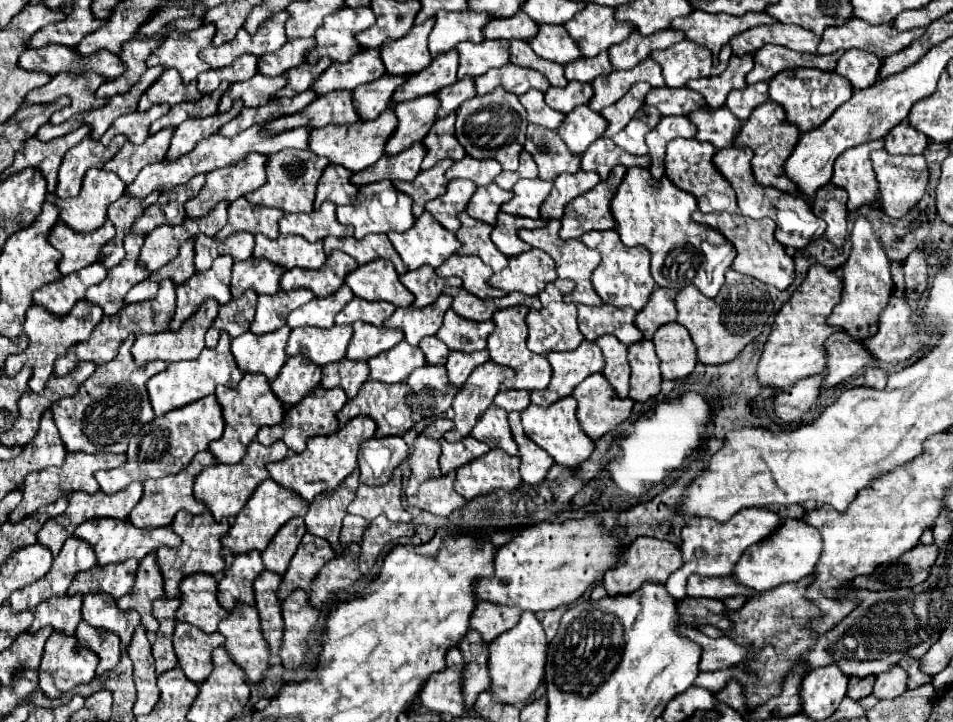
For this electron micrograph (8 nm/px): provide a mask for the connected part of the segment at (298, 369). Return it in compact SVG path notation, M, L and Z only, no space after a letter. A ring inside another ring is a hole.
M289 357L279 375L271 381L273 393L285 407L291 407L321 383L321 371L323 369L313 365L307 357Z

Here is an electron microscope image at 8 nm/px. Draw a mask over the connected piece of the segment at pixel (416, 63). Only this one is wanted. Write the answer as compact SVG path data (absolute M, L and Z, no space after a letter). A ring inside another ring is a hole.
M433 19L421 25L413 25L413 29L405 37L397 41L387 41L379 49L389 75L413 75L429 67L431 53L427 47L427 37L433 25L435 25Z

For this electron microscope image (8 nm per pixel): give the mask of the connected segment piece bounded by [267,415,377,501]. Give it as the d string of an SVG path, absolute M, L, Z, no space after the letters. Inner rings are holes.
M357 415L353 417L347 425L343 425L337 433L333 435L325 435L325 437L311 437L307 441L307 449L299 455L289 455L277 463L269 463L269 475L271 479L275 479L279 485L283 485L285 489L293 489L297 491L303 499L313 501L315 495L319 495L323 489L333 489L337 487L347 475L353 473L353 469L357 467L357 453L359 453L359 445L375 435L375 421L371 417L365 415Z

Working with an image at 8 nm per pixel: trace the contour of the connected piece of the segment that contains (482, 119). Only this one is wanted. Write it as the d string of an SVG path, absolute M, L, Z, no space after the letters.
M495 89L485 97L473 97L457 111L457 139L473 159L497 159L505 171L515 171L519 165L519 153L523 151L527 129L527 113L519 103L519 97Z

